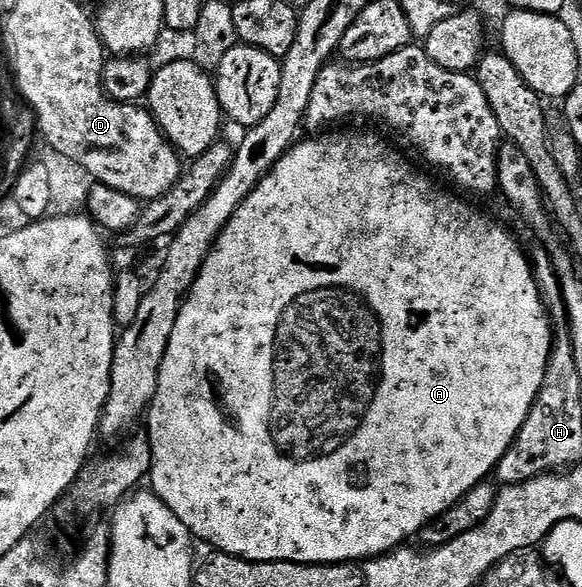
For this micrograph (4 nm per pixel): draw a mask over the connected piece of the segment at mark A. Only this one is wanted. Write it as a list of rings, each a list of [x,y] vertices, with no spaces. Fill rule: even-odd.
[[[329,131],[329,132],[326,132],[326,133],[325,133],[325,134],[324,134],[324,135],[313,135],[313,136],[310,136],[310,137],[313,137],[313,138],[311,138],[311,139],[310,139],[310,141],[304,141],[304,139],[301,139],[301,140],[298,140],[298,141],[297,141],[297,142],[296,142],[296,144],[294,144],[294,146],[293,146],[293,148],[292,148],[292,149],[290,149],[290,150],[289,150],[289,152],[287,152],[287,153],[285,153],[285,154],[284,154],[284,155],[283,155],[283,156],[282,156],[282,157],[280,157],[280,159],[279,159],[279,160],[277,160],[277,162],[276,162],[276,163],[275,163],[275,167],[274,167],[274,168],[273,168],[273,170],[272,170],[272,171],[271,171],[271,172],[270,172],[270,173],[269,173],[269,174],[267,174],[267,176],[265,176],[265,178],[263,178],[263,179],[262,179],[262,180],[261,180],[261,181],[260,181],[260,182],[259,182],[259,183],[258,183],[258,185],[257,185],[257,186],[255,186],[255,188],[254,188],[254,189],[253,189],[253,193],[252,193],[252,195],[250,195],[250,196],[249,196],[249,198],[247,198],[247,200],[246,200],[246,201],[245,201],[245,202],[244,202],[244,203],[242,203],[242,205],[240,205],[240,206],[239,206],[239,208],[238,208],[238,209],[237,209],[237,210],[236,210],[236,211],[234,211],[234,212],[233,212],[233,218],[231,218],[231,220],[229,220],[229,222],[227,222],[227,224],[225,224],[225,229],[224,229],[224,231],[222,231],[222,233],[221,233],[221,236],[220,236],[220,237],[218,237],[218,239],[217,239],[217,244],[216,244],[216,245],[214,245],[214,246],[213,246],[213,248],[212,248],[212,250],[211,250],[211,252],[210,252],[210,254],[209,254],[209,257],[208,257],[208,259],[207,259],[207,260],[206,260],[206,261],[205,261],[205,266],[203,266],[203,268],[201,268],[201,270],[199,270],[199,272],[198,272],[198,273],[197,273],[197,278],[195,278],[195,279],[194,279],[194,280],[193,280],[193,288],[192,288],[192,289],[190,289],[190,290],[189,290],[189,292],[188,292],[188,294],[187,294],[187,296],[186,296],[186,297],[185,297],[185,298],[184,298],[184,301],[183,301],[183,304],[182,304],[182,307],[181,307],[181,309],[180,309],[180,311],[179,311],[179,312],[178,312],[178,313],[177,313],[177,317],[176,317],[176,321],[175,321],[175,327],[173,327],[173,328],[172,328],[172,333],[171,333],[171,338],[169,338],[169,340],[168,340],[168,345],[167,345],[167,349],[165,349],[165,351],[164,351],[164,355],[163,355],[163,359],[162,359],[162,360],[161,360],[161,361],[160,361],[160,369],[159,369],[159,371],[158,371],[158,372],[157,372],[157,389],[156,389],[156,391],[155,391],[155,392],[154,392],[154,393],[153,393],[153,400],[152,400],[152,401],[150,401],[150,402],[149,402],[149,404],[148,404],[148,406],[147,406],[147,413],[148,413],[148,412],[149,412],[149,430],[147,430],[147,436],[148,436],[148,439],[149,439],[149,446],[150,446],[150,447],[151,447],[151,451],[152,451],[152,452],[153,452],[153,466],[152,466],[152,467],[150,467],[150,469],[149,469],[149,476],[148,476],[148,480],[149,480],[149,481],[150,481],[150,482],[152,482],[152,481],[153,481],[153,485],[151,485],[151,489],[152,489],[152,492],[154,492],[154,493],[156,493],[156,494],[157,494],[157,498],[158,498],[158,499],[159,499],[159,500],[161,500],[161,502],[162,502],[162,503],[164,503],[164,504],[165,504],[165,506],[167,506],[167,507],[168,507],[168,509],[169,509],[169,510],[171,510],[171,512],[172,512],[172,513],[173,513],[173,514],[174,514],[174,515],[176,515],[176,516],[177,516],[177,517],[178,517],[178,519],[179,519],[179,520],[180,520],[180,521],[182,521],[182,523],[184,523],[184,524],[185,524],[185,526],[186,526],[186,527],[187,527],[187,528],[189,528],[189,532],[190,532],[190,534],[192,534],[192,536],[193,536],[193,537],[194,537],[194,538],[197,538],[197,537],[202,537],[202,539],[203,539],[203,540],[205,540],[205,541],[206,541],[206,543],[207,543],[207,544],[209,544],[209,545],[213,545],[213,546],[209,546],[209,547],[212,547],[212,548],[213,548],[213,549],[214,549],[214,550],[217,550],[217,551],[220,551],[220,552],[222,552],[222,553],[230,553],[230,554],[231,554],[231,555],[232,555],[232,556],[237,556],[237,557],[242,557],[242,558],[243,558],[243,560],[247,560],[247,561],[294,561],[294,562],[295,562],[295,563],[299,563],[299,564],[319,564],[319,565],[335,565],[335,564],[343,564],[343,563],[345,563],[345,562],[352,562],[352,563],[361,563],[361,562],[364,562],[364,561],[365,561],[365,560],[366,560],[366,559],[372,559],[372,558],[374,558],[374,557],[380,557],[380,556],[381,556],[381,554],[382,554],[382,553],[391,553],[391,552],[393,552],[393,550],[394,550],[394,549],[396,549],[396,548],[398,548],[398,547],[401,547],[401,546],[404,546],[404,545],[405,545],[405,544],[406,544],[406,542],[408,542],[408,541],[405,541],[405,540],[407,540],[407,539],[408,539],[408,537],[413,537],[413,538],[416,538],[416,537],[417,537],[417,536],[418,536],[418,534],[420,534],[420,531],[421,531],[421,529],[422,529],[422,527],[423,527],[423,526],[425,526],[425,525],[429,525],[429,524],[431,524],[431,522],[433,522],[433,521],[434,521],[434,520],[435,520],[435,519],[436,519],[436,518],[437,518],[437,517],[438,517],[438,516],[439,516],[439,515],[443,515],[443,514],[444,514],[444,513],[446,513],[446,511],[448,511],[448,509],[449,509],[449,507],[450,507],[450,505],[453,505],[453,504],[455,504],[455,502],[457,502],[457,501],[461,501],[461,500],[462,500],[462,499],[463,499],[463,495],[467,495],[467,491],[471,491],[471,490],[472,490],[472,489],[474,489],[474,488],[475,488],[475,487],[476,487],[476,486],[477,486],[477,485],[480,485],[480,484],[482,484],[482,482],[484,482],[484,481],[485,481],[485,480],[486,480],[486,478],[488,478],[488,477],[485,477],[485,476],[487,476],[487,475],[488,475],[488,473],[489,473],[489,476],[490,476],[490,474],[492,474],[492,473],[493,473],[493,472],[494,472],[494,470],[496,470],[496,468],[497,468],[497,465],[498,465],[498,464],[499,464],[499,463],[500,463],[500,462],[501,462],[501,460],[502,460],[502,459],[503,459],[503,455],[504,455],[504,454],[505,454],[505,452],[506,452],[506,451],[508,451],[508,449],[509,449],[509,448],[510,448],[510,447],[511,447],[511,443],[512,443],[512,442],[513,442],[513,441],[514,441],[514,440],[515,440],[515,438],[516,438],[516,437],[517,437],[517,433],[518,433],[518,431],[519,431],[519,430],[521,430],[521,428],[522,428],[522,427],[523,427],[523,423],[524,423],[524,422],[525,422],[525,420],[526,420],[526,419],[527,419],[527,415],[528,415],[528,414],[529,414],[529,412],[530,412],[530,411],[531,411],[531,407],[532,407],[532,406],[533,406],[533,404],[535,404],[535,403],[536,403],[536,401],[537,401],[537,396],[538,396],[538,395],[539,395],[539,393],[540,393],[540,391],[541,391],[541,385],[542,385],[542,384],[543,384],[543,383],[544,383],[544,377],[545,377],[545,372],[546,372],[546,371],[547,371],[547,369],[548,369],[548,363],[549,363],[549,355],[550,355],[550,353],[551,353],[551,351],[552,351],[552,349],[553,349],[553,343],[554,343],[554,336],[555,336],[555,331],[554,331],[554,329],[553,329],[553,330],[552,330],[552,329],[551,329],[551,328],[550,328],[550,327],[549,327],[549,317],[548,317],[548,315],[547,315],[547,314],[545,314],[545,305],[544,305],[544,303],[543,303],[543,302],[541,302],[541,300],[543,300],[543,294],[542,294],[542,292],[541,292],[541,290],[540,290],[540,289],[539,289],[539,288],[538,288],[538,285],[537,285],[537,281],[536,281],[536,279],[535,279],[535,278],[534,278],[534,270],[533,270],[533,269],[532,269],[532,268],[531,268],[531,261],[528,261],[528,259],[527,259],[527,258],[525,258],[525,253],[524,253],[524,251],[523,251],[523,250],[521,250],[521,249],[520,249],[520,247],[519,247],[519,246],[517,246],[517,241],[516,241],[516,239],[515,239],[515,238],[513,238],[513,237],[512,237],[512,235],[511,235],[511,234],[509,234],[509,233],[508,233],[508,231],[507,231],[507,230],[505,230],[505,229],[504,229],[504,227],[503,227],[503,226],[501,226],[501,225],[496,225],[496,223],[495,223],[495,222],[493,222],[493,221],[492,221],[492,219],[491,219],[491,218],[489,218],[489,217],[488,217],[488,215],[487,215],[487,214],[485,214],[485,213],[480,213],[480,211],[479,211],[479,210],[477,210],[477,209],[476,209],[476,207],[475,207],[475,206],[473,206],[473,205],[468,205],[468,203],[467,203],[467,202],[465,202],[465,201],[464,201],[464,199],[463,199],[463,198],[461,198],[461,197],[456,197],[456,195],[455,195],[455,194],[453,194],[453,193],[448,193],[448,191],[447,191],[447,190],[445,190],[445,189],[440,189],[440,187],[439,187],[439,186],[437,186],[437,185],[436,185],[436,183],[435,183],[435,182],[433,182],[433,181],[432,181],[432,179],[431,179],[431,178],[429,178],[429,177],[424,177],[424,175],[423,175],[423,174],[421,174],[421,173],[416,173],[416,171],[415,171],[415,170],[413,170],[413,165],[412,165],[412,163],[411,163],[411,162],[409,162],[409,161],[408,161],[408,159],[407,159],[407,158],[405,158],[405,157],[404,157],[404,155],[403,155],[403,154],[401,154],[401,153],[396,153],[396,151],[395,151],[395,150],[393,150],[393,149],[392,149],[392,147],[391,147],[391,146],[389,146],[389,145],[388,145],[388,143],[387,143],[387,142],[385,142],[385,141],[384,141],[384,139],[383,139],[383,138],[381,138],[381,137],[376,137],[376,135],[375,135],[375,134],[373,134],[373,133],[333,133],[333,132],[337,132],[337,131]],[[209,377],[210,377],[210,378],[211,378],[211,379],[212,379],[212,380],[214,380],[214,381],[217,381],[217,382],[218,382],[218,383],[220,383],[220,384],[222,384],[222,385],[223,385],[223,389],[225,389],[225,395],[227,395],[227,401],[229,401],[229,405],[231,405],[231,407],[233,407],[233,411],[235,411],[235,413],[239,413],[239,417],[241,417],[241,423],[243,423],[243,429],[245,429],[245,443],[246,443],[246,446],[247,446],[247,448],[249,448],[249,451],[245,451],[245,452],[243,452],[243,451],[241,451],[241,452],[239,452],[239,453],[238,453],[238,454],[236,454],[236,451],[237,451],[237,449],[239,449],[239,443],[238,443],[238,442],[237,442],[237,441],[236,441],[236,440],[235,440],[235,439],[234,439],[234,436],[233,436],[233,430],[231,430],[231,427],[232,427],[232,424],[231,424],[231,423],[229,423],[229,422],[228,422],[228,419],[226,419],[226,418],[225,418],[225,417],[224,417],[224,415],[223,415],[223,413],[222,413],[222,407],[221,407],[221,406],[219,406],[219,405],[217,405],[217,404],[216,404],[216,402],[215,402],[215,401],[212,401],[212,400],[211,400],[211,399],[206,399],[206,398],[205,398],[205,397],[204,397],[204,395],[203,395],[203,394],[202,394],[202,393],[200,393],[200,392],[199,392],[199,391],[198,391],[198,390],[197,390],[197,385],[199,385],[199,384],[203,384],[203,383],[205,383],[205,382],[206,382],[206,381],[207,381],[207,380],[209,380]]]

